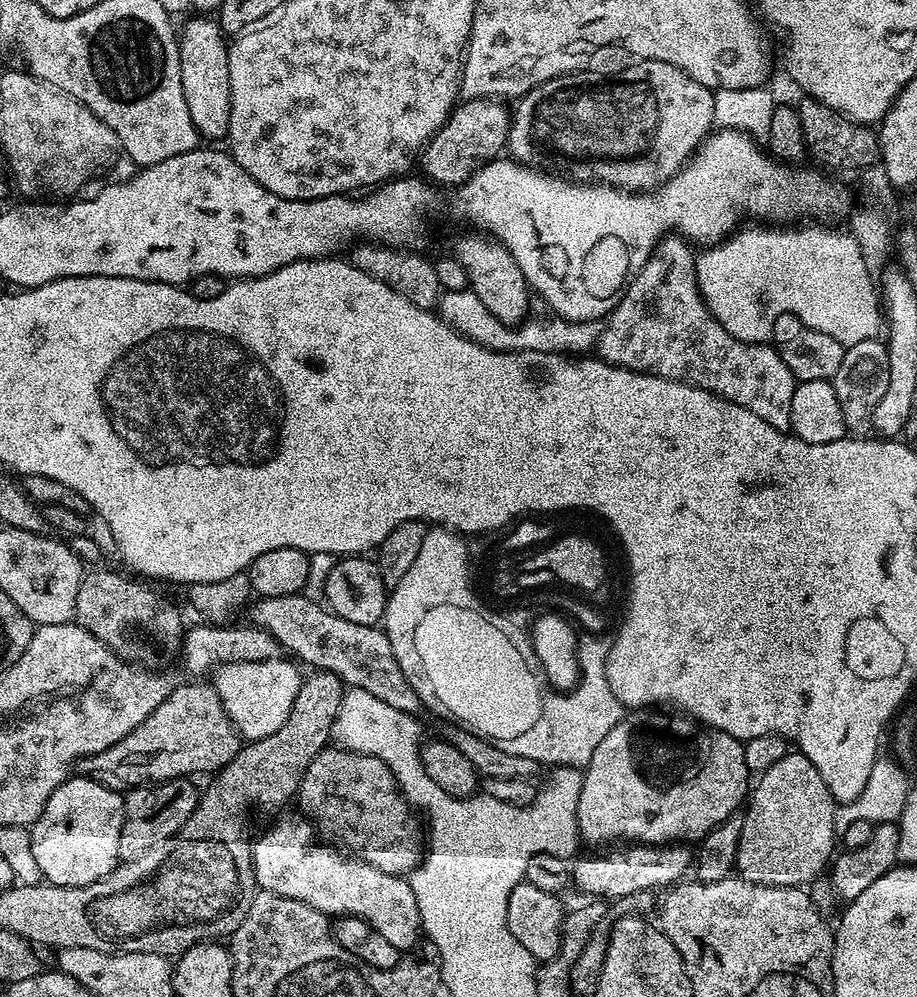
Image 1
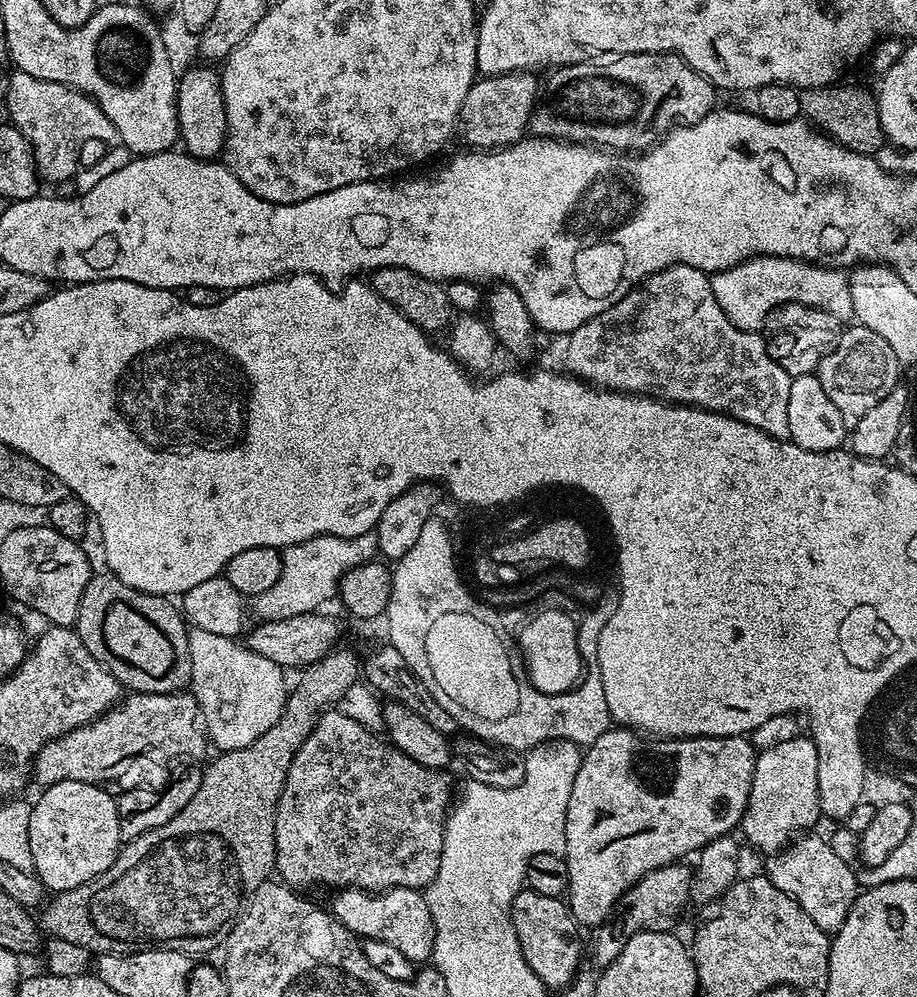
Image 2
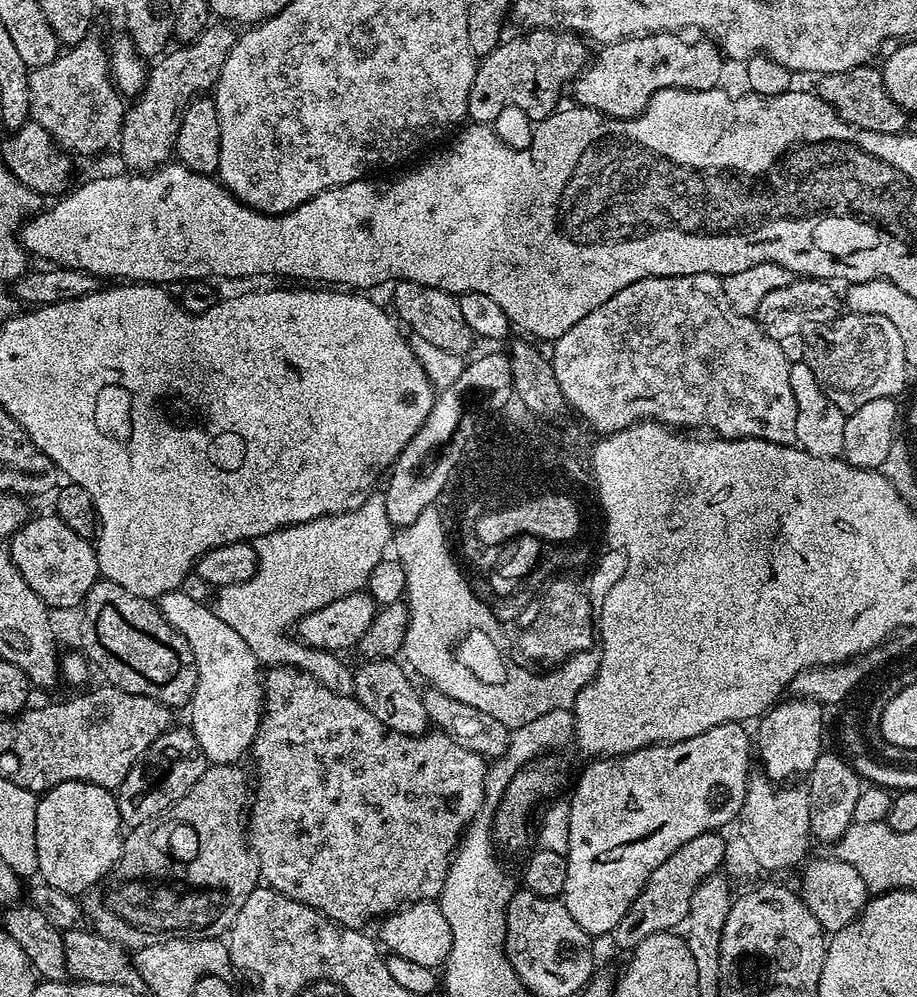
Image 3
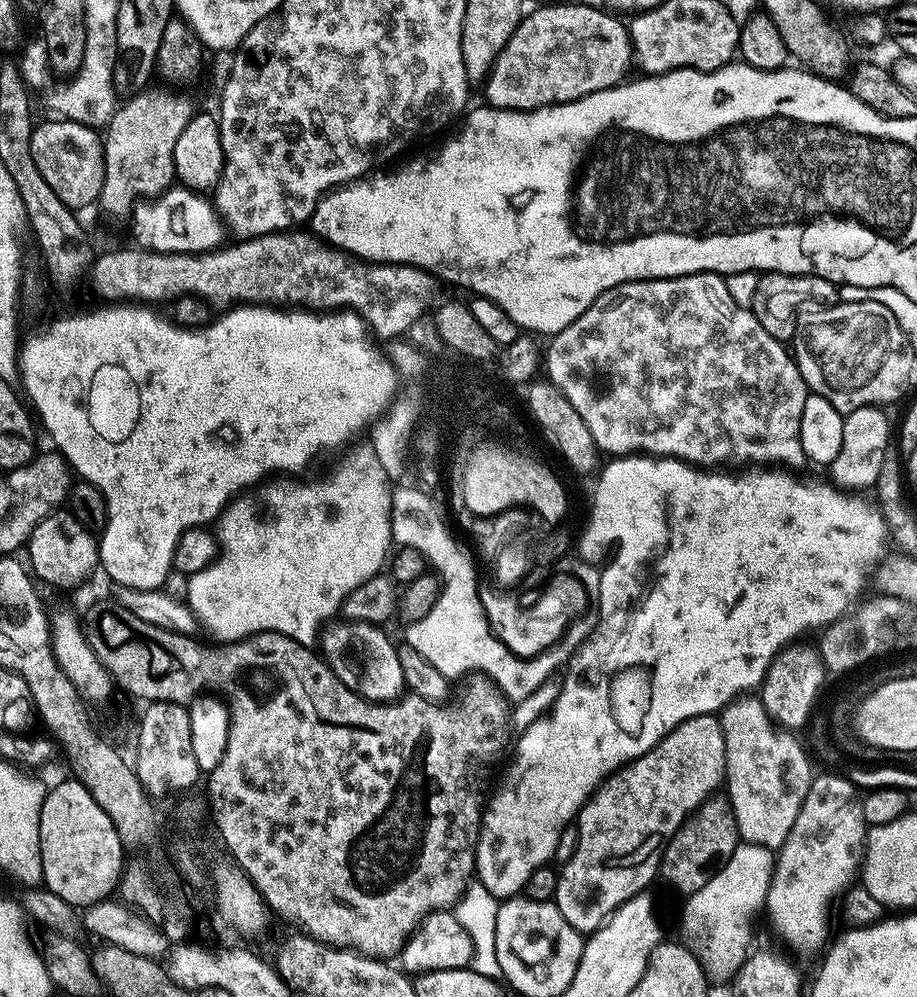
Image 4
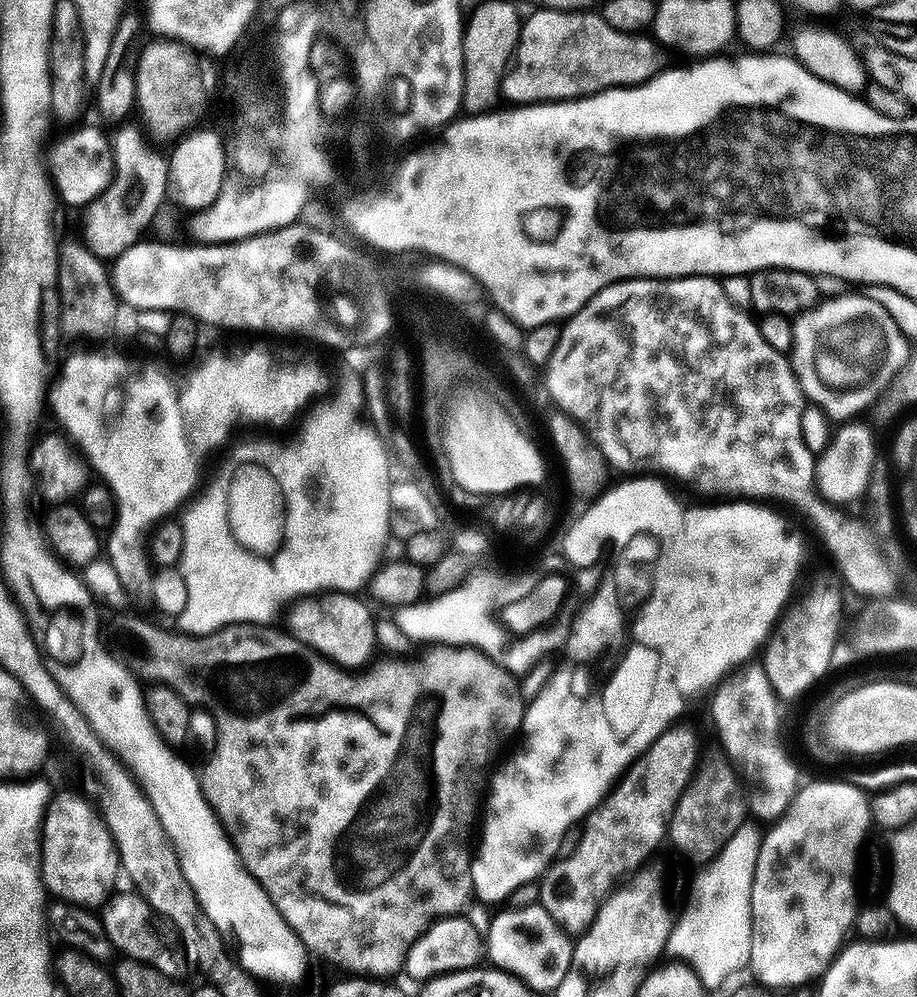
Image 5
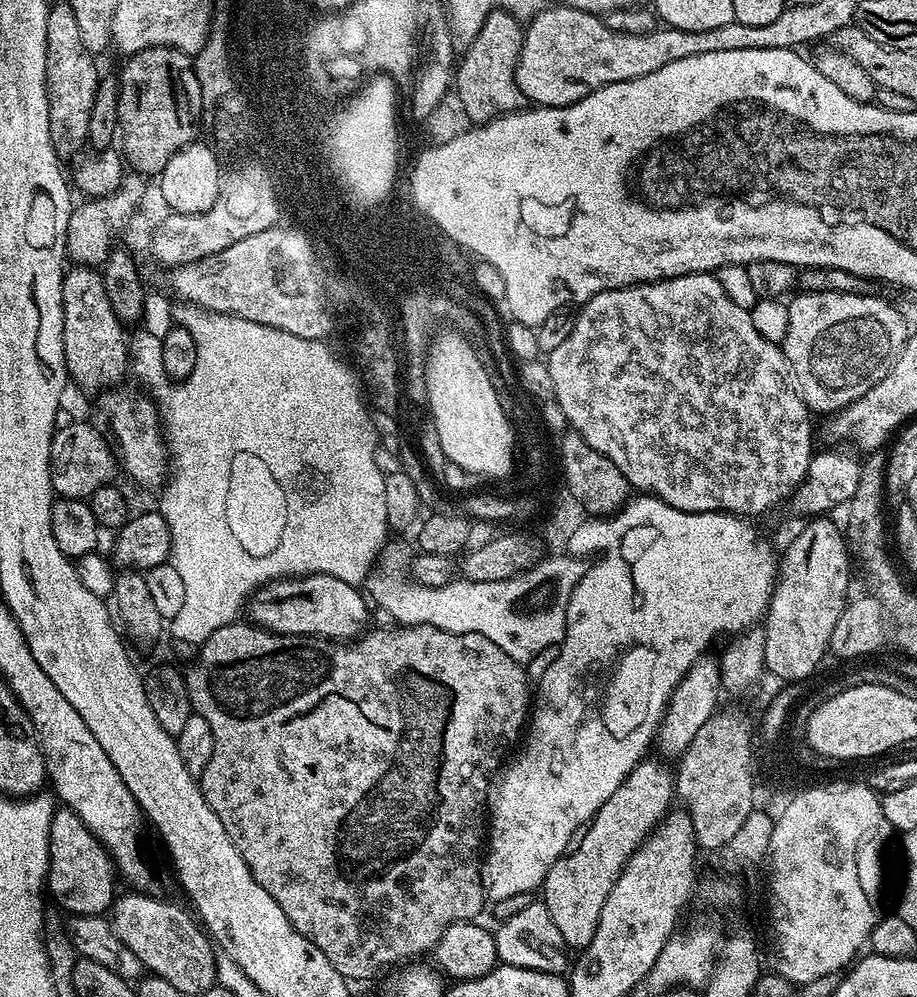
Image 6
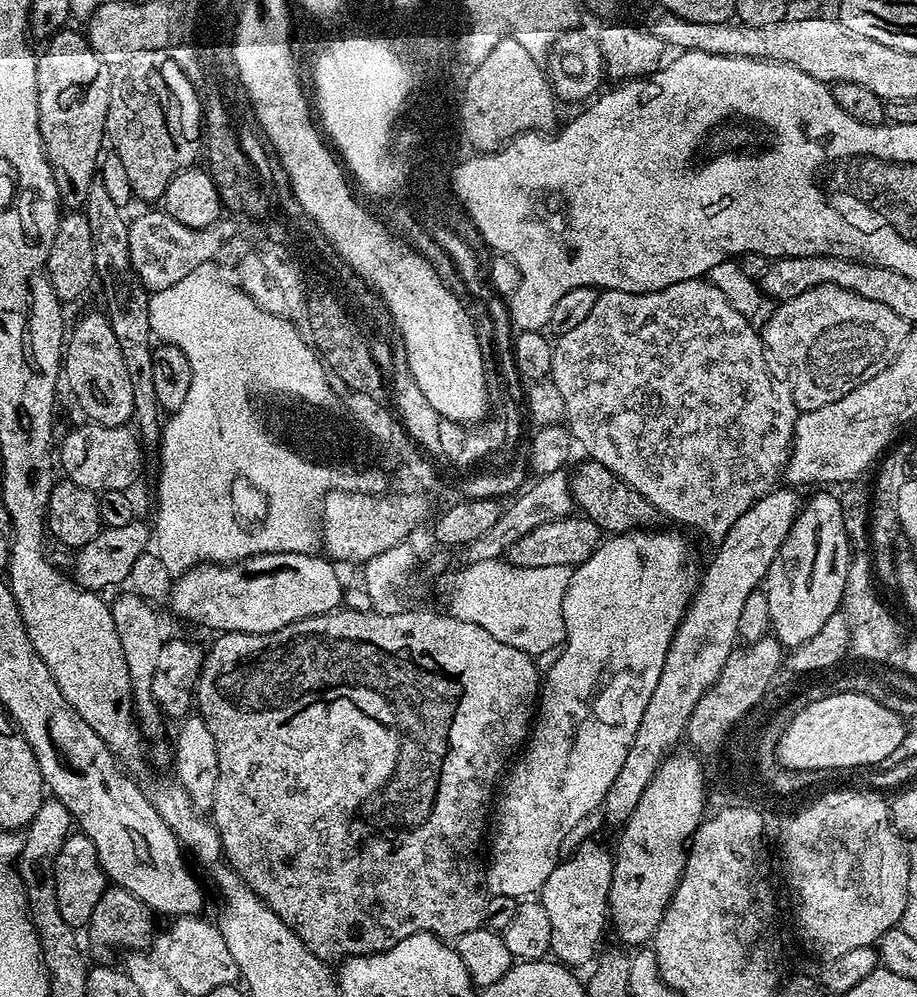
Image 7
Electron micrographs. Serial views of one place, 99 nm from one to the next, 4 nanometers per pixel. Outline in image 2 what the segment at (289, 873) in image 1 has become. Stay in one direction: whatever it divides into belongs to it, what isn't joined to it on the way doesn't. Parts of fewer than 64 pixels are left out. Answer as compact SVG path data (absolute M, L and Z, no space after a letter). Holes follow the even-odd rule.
M346 888L335 893L330 903L330 911L342 926L352 931L352 935L364 940L377 940L395 946L401 954L412 960L413 965L424 966L431 961L436 931L434 918L430 914L427 895L419 888L388 888L384 892L365 892L362 888Z

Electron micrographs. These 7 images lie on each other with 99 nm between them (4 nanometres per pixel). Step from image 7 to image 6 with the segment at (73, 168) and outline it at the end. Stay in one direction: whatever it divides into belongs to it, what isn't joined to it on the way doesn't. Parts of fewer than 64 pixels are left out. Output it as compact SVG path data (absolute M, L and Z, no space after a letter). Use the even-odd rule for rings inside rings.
M67 2L53 3L46 18L46 78L48 79L48 109L50 110L50 138L61 158L72 156L80 147L88 144L90 110L94 106L94 94L102 79L96 73L93 53L86 50L82 34L78 34L78 22L74 22L74 10Z

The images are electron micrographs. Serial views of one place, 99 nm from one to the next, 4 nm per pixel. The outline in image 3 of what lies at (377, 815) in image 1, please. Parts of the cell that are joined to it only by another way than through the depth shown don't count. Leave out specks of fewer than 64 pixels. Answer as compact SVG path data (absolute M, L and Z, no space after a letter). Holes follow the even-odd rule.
M272 666L263 673L262 683L264 686L264 715L260 717L260 725L256 731L250 747L250 760L256 763L256 776L254 772L254 799L250 804L250 811L246 816L246 835L248 837L248 847L252 849L252 855L256 857L256 865L260 871L261 881L267 887L278 890L278 894L286 894L286 898L294 898L294 902L302 902L306 906L310 906L313 912L321 912L323 916L334 921L335 924L343 924L345 928L363 929L364 924L379 921L385 916L391 916L393 912L400 911L405 904L413 904L419 900L436 900L439 897L442 886L448 877L448 871L452 865L452 858L456 854L457 848L460 847L461 839L468 827L477 816L481 815L484 805L483 778L486 769L485 757L479 756L474 750L468 750L466 746L460 746L454 738L450 738L448 733L439 730L429 730L423 736L407 736L406 734L398 734L394 730L390 730L386 726L382 726L382 722L378 722L378 718L374 718L374 714L370 714L370 710L366 710L352 696L343 696L334 690L330 690L326 686L322 686L322 682L318 682L313 678L311 672L305 672L302 668L291 668L289 666Z

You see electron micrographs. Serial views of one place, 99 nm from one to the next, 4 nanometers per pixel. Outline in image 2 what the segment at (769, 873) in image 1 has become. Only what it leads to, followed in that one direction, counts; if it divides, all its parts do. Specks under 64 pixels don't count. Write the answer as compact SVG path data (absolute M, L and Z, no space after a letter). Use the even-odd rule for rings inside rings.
M801 734L790 738L790 742L778 742L778 746L770 746L770 750L760 752L756 757L750 798L742 821L745 836L743 839L748 839L763 854L776 854L789 847L801 834L815 829L812 827L821 816L818 798L818 750L811 735Z

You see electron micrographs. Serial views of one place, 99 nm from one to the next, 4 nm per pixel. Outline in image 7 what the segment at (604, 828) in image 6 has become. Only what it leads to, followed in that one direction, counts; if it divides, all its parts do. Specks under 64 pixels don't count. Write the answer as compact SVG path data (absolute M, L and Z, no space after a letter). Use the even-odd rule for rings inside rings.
M584 844L573 860L564 858L557 863L538 893L546 918L550 918L551 955L565 966L591 965L598 955L604 924L606 928L610 920L608 891L612 885L613 859L613 853L602 845Z

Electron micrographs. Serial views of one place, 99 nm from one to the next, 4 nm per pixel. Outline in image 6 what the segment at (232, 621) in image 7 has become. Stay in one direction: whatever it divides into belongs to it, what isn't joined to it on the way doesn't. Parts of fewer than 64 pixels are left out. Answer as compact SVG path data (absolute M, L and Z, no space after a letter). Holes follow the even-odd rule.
M294 576L265 584L247 601L246 612L252 615L250 620L253 625L277 632L280 636L319 636L337 642L352 642L365 631L367 603L365 593L357 585L347 584L333 576Z

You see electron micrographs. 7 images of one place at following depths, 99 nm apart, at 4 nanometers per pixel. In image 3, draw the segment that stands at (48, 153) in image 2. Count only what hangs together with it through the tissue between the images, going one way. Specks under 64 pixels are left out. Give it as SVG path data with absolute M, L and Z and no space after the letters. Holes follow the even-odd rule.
M89 34L85 40L61 51L54 62L47 68L33 68L28 73L30 78L31 119L42 126L56 139L56 143L69 154L92 156L103 148L117 143L120 128L124 125L125 101L116 90L108 63L108 49L105 41L100 41L96 34Z

